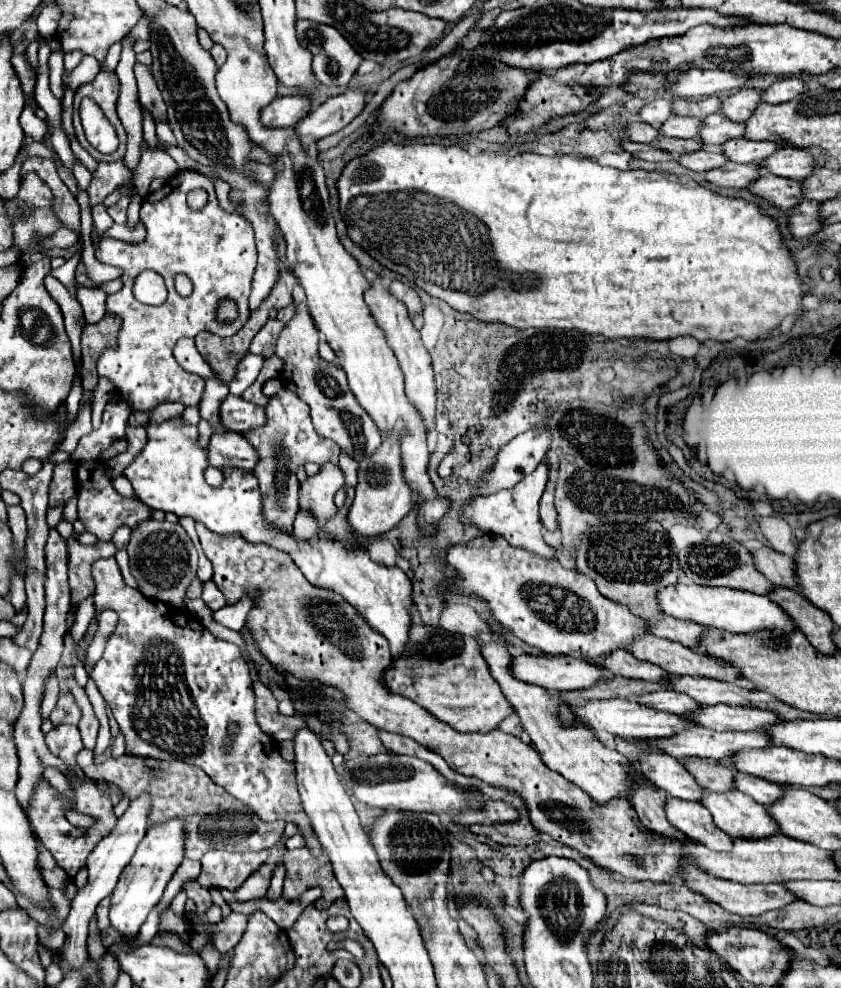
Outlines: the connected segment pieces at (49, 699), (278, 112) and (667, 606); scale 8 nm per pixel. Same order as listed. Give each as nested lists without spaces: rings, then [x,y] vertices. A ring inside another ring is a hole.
[[[51,673],[47,677],[45,689],[43,689],[43,699],[41,699],[41,717],[49,717],[49,713],[53,711],[55,703],[57,703],[57,695],[59,695],[59,679],[57,673]]]
[[[291,95],[291,97],[275,97],[273,103],[263,107],[261,123],[269,129],[289,129],[309,111],[307,97]]]
[[[677,583],[659,591],[659,605],[671,617],[693,621],[705,627],[717,627],[733,633],[755,633],[755,631],[781,631],[791,633],[795,627],[793,619],[777,607],[769,597],[751,593],[751,591],[735,591],[729,587],[701,587],[701,585],[685,585]]]

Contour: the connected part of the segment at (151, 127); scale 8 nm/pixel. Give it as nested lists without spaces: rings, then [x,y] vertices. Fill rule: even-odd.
[[[141,105],[143,113],[143,137],[149,147],[157,147],[158,139],[156,137],[156,125],[150,113]]]

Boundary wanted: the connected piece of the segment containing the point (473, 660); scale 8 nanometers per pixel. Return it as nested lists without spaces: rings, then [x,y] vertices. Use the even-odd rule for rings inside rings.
[[[413,625],[407,655],[393,661],[393,665],[387,669],[385,683],[395,693],[409,697],[431,715],[459,731],[489,733],[497,729],[505,717],[515,713],[491,677],[485,659],[479,653],[477,641],[461,633],[445,631],[443,627]],[[469,669],[475,671],[473,677],[467,675]]]

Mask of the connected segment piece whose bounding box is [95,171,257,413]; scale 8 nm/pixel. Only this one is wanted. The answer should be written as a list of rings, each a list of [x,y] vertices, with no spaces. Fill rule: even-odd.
[[[179,171],[163,187],[149,194],[143,200],[143,223],[147,227],[147,239],[143,243],[129,245],[113,237],[101,237],[95,249],[97,261],[123,271],[123,289],[107,297],[107,315],[119,317],[121,327],[117,331],[115,345],[101,351],[97,371],[101,377],[113,381],[115,391],[125,397],[133,411],[147,413],[161,403],[197,407],[205,393],[205,381],[203,377],[179,367],[173,357],[173,349],[181,337],[195,337],[201,331],[231,337],[249,319],[251,311],[247,307],[247,299],[257,267],[253,227],[247,219],[223,211],[211,179],[197,171]],[[197,187],[207,189],[209,203],[201,211],[191,211],[185,203],[185,195]],[[149,267],[157,267],[157,273],[165,277],[165,285],[169,289],[167,301],[159,307],[139,303],[131,291],[133,277]],[[179,273],[187,273],[187,277],[193,279],[193,293],[189,297],[181,297],[173,285],[175,275]],[[221,299],[235,299],[239,307],[239,317],[229,325],[221,325],[215,317],[217,303]]]

